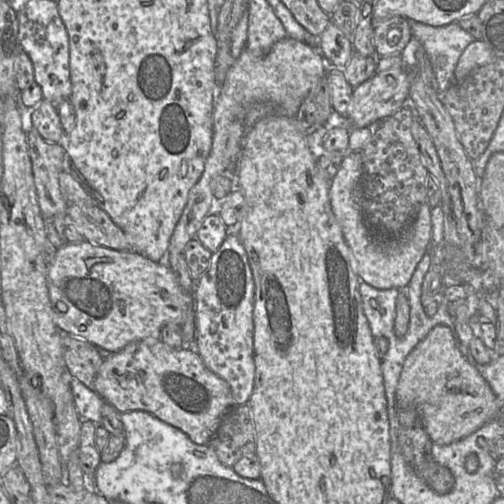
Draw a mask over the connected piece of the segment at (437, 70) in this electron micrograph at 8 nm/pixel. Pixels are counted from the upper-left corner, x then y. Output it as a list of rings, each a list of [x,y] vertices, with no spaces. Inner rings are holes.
[[[409,20],[412,38],[424,48],[433,67],[438,92],[448,90],[454,80],[457,62],[465,48],[475,39],[463,30],[457,22],[446,26],[430,26]]]

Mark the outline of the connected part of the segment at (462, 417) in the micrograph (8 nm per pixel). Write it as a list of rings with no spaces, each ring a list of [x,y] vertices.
[[[437,325],[420,341],[404,361],[395,393],[397,411],[414,408],[433,443],[449,445],[457,442],[499,417],[497,398],[486,380],[461,354],[455,344],[455,333],[447,326]]]

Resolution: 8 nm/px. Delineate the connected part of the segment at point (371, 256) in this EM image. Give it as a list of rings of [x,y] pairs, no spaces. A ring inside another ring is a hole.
[[[349,151],[340,169],[331,180],[329,197],[332,211],[341,227],[355,262],[355,271],[360,281],[376,289],[396,288],[405,290],[411,277],[431,244],[431,207],[423,204],[409,230],[401,237],[382,240],[375,237],[366,224],[360,201],[360,182],[363,174],[361,151]]]

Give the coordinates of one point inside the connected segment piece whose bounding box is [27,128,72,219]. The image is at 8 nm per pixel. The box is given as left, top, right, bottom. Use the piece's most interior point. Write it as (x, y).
(48, 160)

